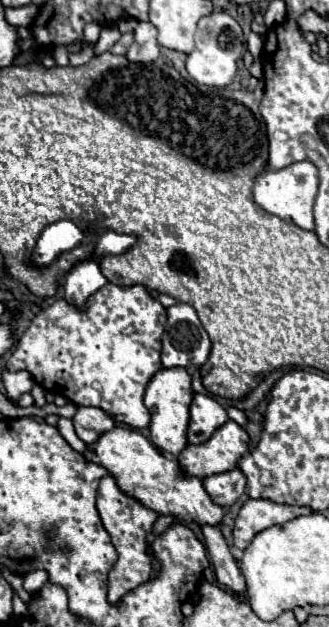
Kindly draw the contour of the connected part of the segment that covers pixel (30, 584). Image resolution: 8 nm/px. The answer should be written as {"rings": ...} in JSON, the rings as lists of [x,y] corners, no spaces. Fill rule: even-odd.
{"rings":[[[35,570],[35,572],[31,572],[31,574],[27,574],[25,576],[25,580],[23,580],[23,588],[29,592],[33,593],[41,589],[41,586],[47,582],[47,574],[43,572],[43,570]]]}

